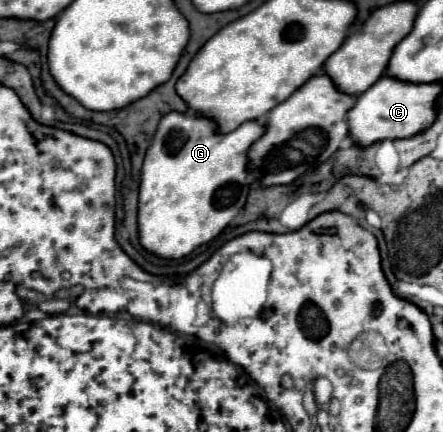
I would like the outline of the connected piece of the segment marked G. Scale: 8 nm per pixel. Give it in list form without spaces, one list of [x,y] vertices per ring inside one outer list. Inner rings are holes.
[[[170,112],[166,114],[162,120],[160,120],[160,126],[152,138],[152,144],[150,148],[146,150],[146,156],[144,156],[144,164],[142,164],[142,170],[140,170],[140,192],[138,192],[138,238],[140,238],[140,244],[144,250],[148,250],[150,254],[158,256],[158,258],[170,258],[170,260],[176,260],[176,258],[184,258],[188,256],[194,248],[210,242],[212,238],[216,238],[228,224],[230,220],[244,208],[244,202],[246,202],[246,184],[244,184],[244,178],[246,178],[246,164],[248,164],[248,158],[246,158],[246,152],[248,152],[248,146],[260,138],[260,130],[264,130],[262,124],[258,122],[244,122],[242,126],[238,126],[234,132],[230,134],[216,134],[214,132],[214,124],[206,118],[196,118],[194,114],[180,114],[180,112]]]

